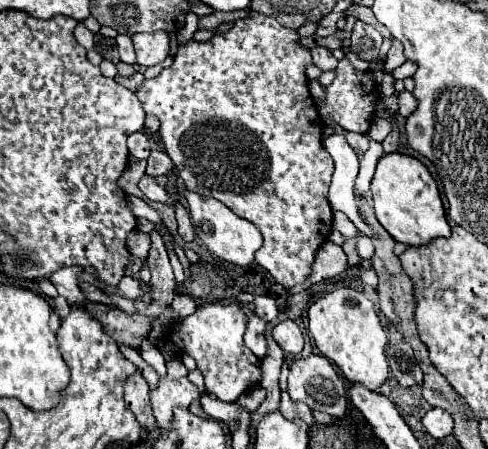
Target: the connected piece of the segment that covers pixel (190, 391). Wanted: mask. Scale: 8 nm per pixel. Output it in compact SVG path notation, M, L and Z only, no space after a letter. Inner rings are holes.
M160 377L156 389L150 389L150 407L156 417L156 427L160 431L168 431L172 423L172 409L188 407L196 397L200 397L200 391L188 381L188 377Z

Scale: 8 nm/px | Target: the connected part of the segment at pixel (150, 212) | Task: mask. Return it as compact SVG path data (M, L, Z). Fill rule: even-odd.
M128 197L128 207L130 207L130 211L132 211L136 217L144 217L144 219L152 221L154 225L164 227L162 217L160 217L160 215L158 215L158 211L156 211L156 209L152 209L148 203L144 203L144 201L136 199L136 197Z

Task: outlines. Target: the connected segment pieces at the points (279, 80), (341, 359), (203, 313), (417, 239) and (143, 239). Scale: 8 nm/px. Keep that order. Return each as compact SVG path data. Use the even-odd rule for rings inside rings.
M254 13L248 19L238 19L234 23L234 27L226 33L218 33L214 35L210 41L198 43L194 39L190 39L188 43L178 47L178 53L172 61L170 67L162 69L162 73L154 79L146 79L142 83L140 89L136 89L136 97L142 101L142 107L146 113L152 113L160 119L160 139L164 143L164 151L168 153L168 157L174 161L180 177L184 179L186 187L190 191L196 191L200 195L206 197L214 197L218 201L222 201L228 209L232 209L238 217L254 223L262 237L264 243L262 247L256 251L256 263L266 269L276 283L280 283L282 287L292 287L298 285L302 281L306 281L306 277L310 275L310 267L314 263L314 255L318 251L318 247L322 245L322 241L326 241L326 237L330 235L332 229L332 209L330 203L326 199L328 195L328 187L330 187L330 177L332 177L332 169L334 169L334 161L332 157L322 149L322 119L318 115L318 109L314 105L314 99L308 91L308 77L306 77L306 63L310 63L310 51L304 49L302 45L298 45L298 33L294 29L286 29L282 27L276 19L268 17L268 15L260 15Z
M334 289L324 297L316 299L308 309L308 331L318 347L320 355L328 357L352 385L364 385L370 391L378 391L388 377L386 361L386 331L374 311L372 301L368 301L356 289Z
M204 303L196 309L196 313L176 323L176 329L172 331L174 345L194 357L196 365L200 367L206 381L206 393L216 395L220 401L236 401L238 395L260 383L260 359L254 357L252 351L244 345L244 331L246 313L236 303Z
M388 153L378 161L372 179L372 197L376 219L398 243L404 243L408 247L420 247L438 237L450 235L450 225L446 221L438 185L432 179L430 171L410 155Z
M134 229L128 237L128 249L134 257L140 257L140 259L146 259L148 257L148 251L150 251L150 237L138 229Z

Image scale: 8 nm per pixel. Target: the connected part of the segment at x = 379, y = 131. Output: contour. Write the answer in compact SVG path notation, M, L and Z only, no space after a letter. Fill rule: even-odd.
M392 117L374 118L371 128L369 130L370 138L382 143L392 128Z

